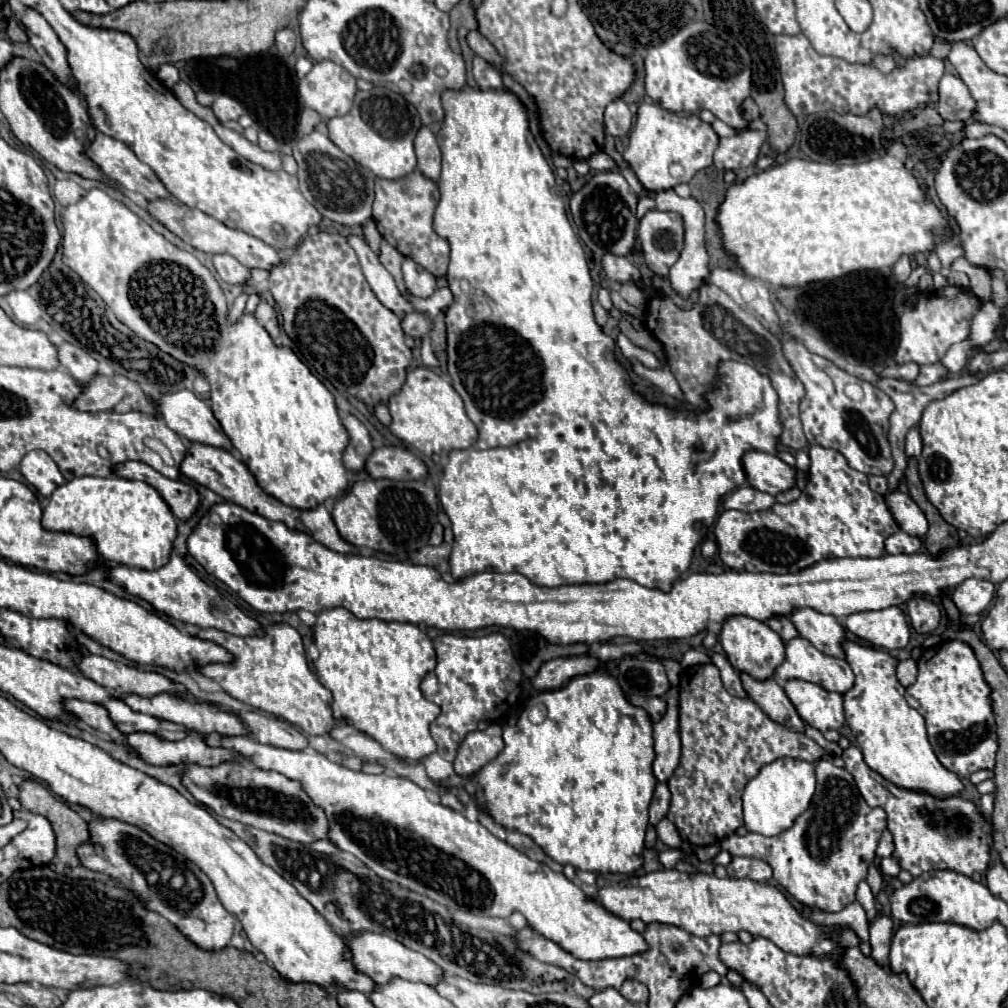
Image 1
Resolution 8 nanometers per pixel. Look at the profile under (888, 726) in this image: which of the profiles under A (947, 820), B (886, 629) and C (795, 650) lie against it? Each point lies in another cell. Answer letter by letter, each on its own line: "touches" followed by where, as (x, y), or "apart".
A: touches (895, 784)
B: touches (880, 647)
C: touches (853, 673)

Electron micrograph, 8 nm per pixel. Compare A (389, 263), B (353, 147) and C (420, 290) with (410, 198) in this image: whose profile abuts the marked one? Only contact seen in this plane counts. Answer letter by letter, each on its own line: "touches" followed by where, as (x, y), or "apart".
A: touches (394, 247)
B: touches (397, 178)
C: touches (422, 267)

